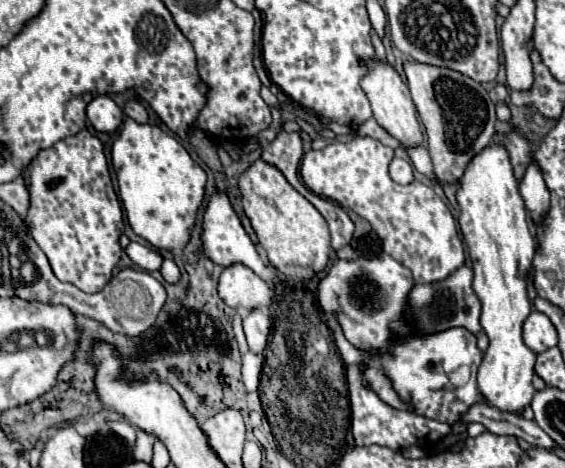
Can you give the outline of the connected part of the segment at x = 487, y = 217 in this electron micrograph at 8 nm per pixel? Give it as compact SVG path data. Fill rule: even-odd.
M496 142L488 144L480 154L476 154L472 158L472 162L468 162L464 176L458 180L456 186L458 186L456 200L460 204L460 218L458 218L460 234L468 249L469 257L472 258L472 268L474 268L472 286L482 302L480 324L490 338L490 346L488 346L482 366L478 370L478 386L480 386L480 392L486 396L486 400L492 406L518 414L524 406L528 406L532 402L532 396L536 392L532 386L536 354L522 340L522 324L528 318L532 304L528 298L526 282L520 278L520 270L532 270L532 258L536 254L536 238L530 232L524 200L518 192L518 180L512 174L512 162L510 162L508 150L504 150L504 146L500 146Z

